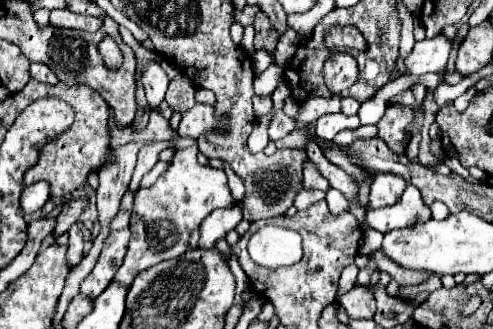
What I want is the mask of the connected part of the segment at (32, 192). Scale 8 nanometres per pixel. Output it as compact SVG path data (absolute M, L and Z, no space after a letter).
M32 183L28 185L22 195L20 195L20 209L24 215L36 213L42 209L42 205L50 199L50 185L42 183Z

